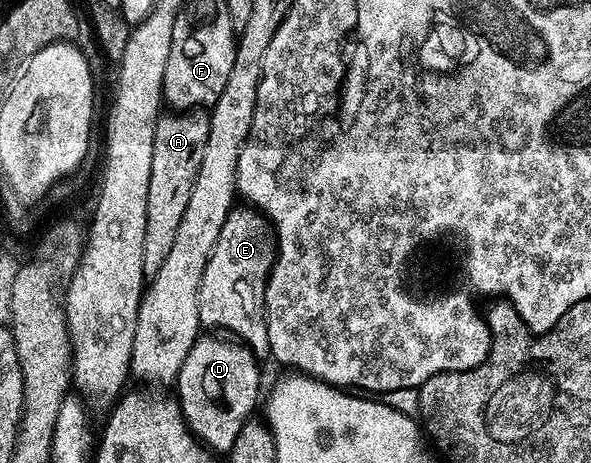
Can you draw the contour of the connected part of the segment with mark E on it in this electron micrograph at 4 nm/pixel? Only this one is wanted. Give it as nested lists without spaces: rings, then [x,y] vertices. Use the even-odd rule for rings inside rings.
[[[251,205],[233,206],[218,233],[218,241],[202,273],[198,289],[201,328],[227,333],[247,345],[253,355],[267,356],[270,348],[264,320],[264,290],[277,254],[278,247],[274,242],[274,231],[269,220]]]

